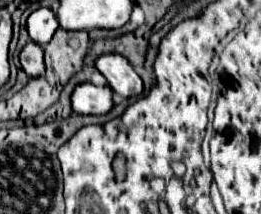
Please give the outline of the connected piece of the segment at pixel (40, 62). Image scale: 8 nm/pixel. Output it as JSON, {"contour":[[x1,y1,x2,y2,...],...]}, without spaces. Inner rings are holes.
{"contour":[[28,41,20,51,20,63,28,77,36,77,44,71,44,47,38,47,38,43]]}

